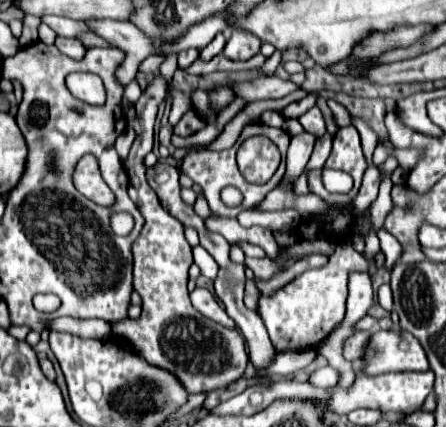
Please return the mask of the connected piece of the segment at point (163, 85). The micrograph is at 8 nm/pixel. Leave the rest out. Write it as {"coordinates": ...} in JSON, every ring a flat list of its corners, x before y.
{"coordinates":[[156,73,156,77,148,83,142,97,138,99,136,117,130,121,130,127,136,131,136,139,130,147,128,157,124,159,124,165,130,177,130,197,144,217,142,233,132,247,134,289,142,297,142,315,138,321,114,323,112,333,130,339,136,353,142,355,146,363,172,373,188,393,202,393,226,389,230,383,236,383,244,375,248,353,240,331,222,327,220,323,204,317,192,307,186,289,188,269,192,265,192,251,184,237,184,227,160,205,156,193,146,183,144,157,152,151,154,121,158,105,166,97,166,91,168,81,160,73]]}

